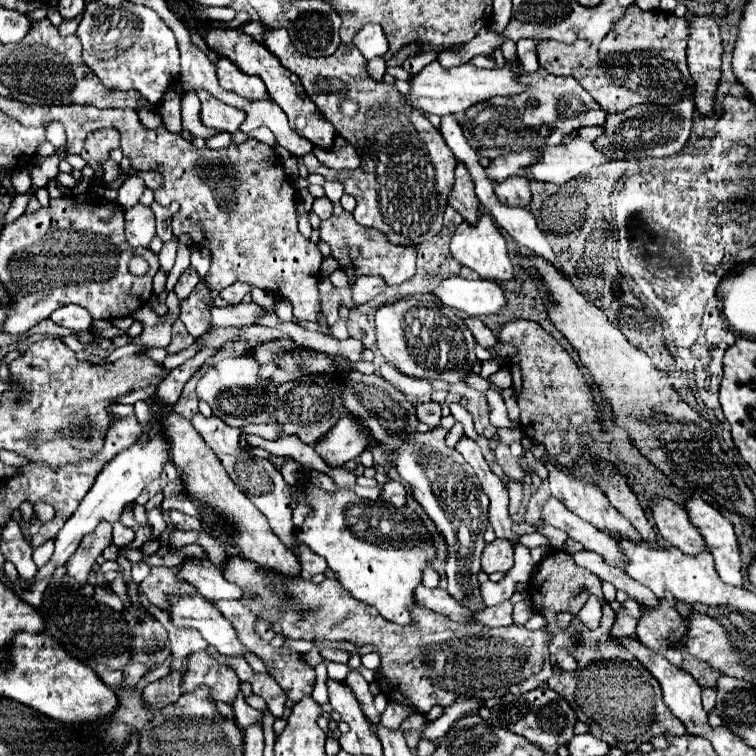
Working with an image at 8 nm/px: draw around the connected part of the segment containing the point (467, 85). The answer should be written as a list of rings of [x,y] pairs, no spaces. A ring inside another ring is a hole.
[[[433,60],[421,72],[411,76],[411,90],[405,96],[405,104],[409,104],[419,112],[447,116],[447,114],[465,112],[469,106],[489,100],[493,96],[511,96],[523,90],[525,86],[517,82],[517,76],[513,74],[513,66],[509,62],[505,62],[505,66],[499,70],[483,70],[483,68],[475,68],[469,62],[453,68],[443,68],[437,60]]]

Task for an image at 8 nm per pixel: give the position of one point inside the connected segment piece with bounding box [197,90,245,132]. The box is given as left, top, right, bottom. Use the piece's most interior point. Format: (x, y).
(216, 114)

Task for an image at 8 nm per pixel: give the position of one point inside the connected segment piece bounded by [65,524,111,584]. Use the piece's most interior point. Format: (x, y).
(79, 565)

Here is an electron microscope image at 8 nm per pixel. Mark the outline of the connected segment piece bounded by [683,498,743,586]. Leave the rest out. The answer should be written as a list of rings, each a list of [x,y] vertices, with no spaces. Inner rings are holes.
[[[701,498],[685,500],[683,508],[689,514],[691,524],[701,532],[703,540],[707,542],[707,548],[715,560],[719,578],[725,584],[743,586],[739,544],[737,544],[731,522]]]

